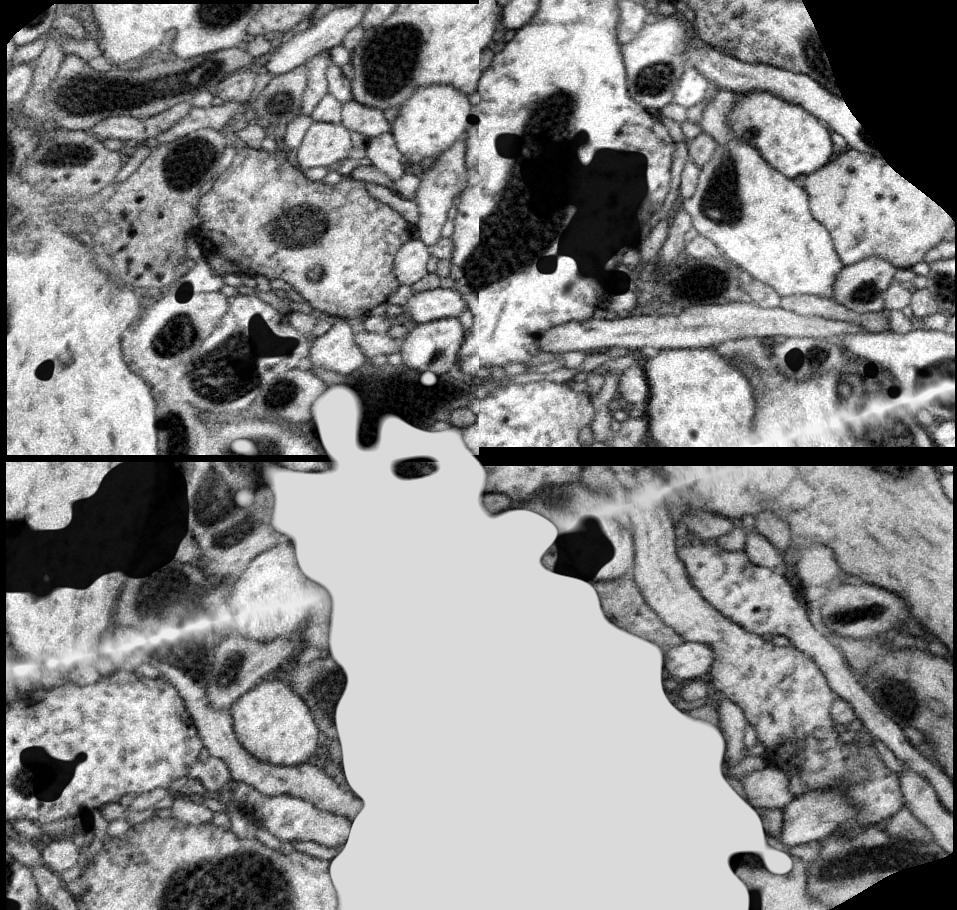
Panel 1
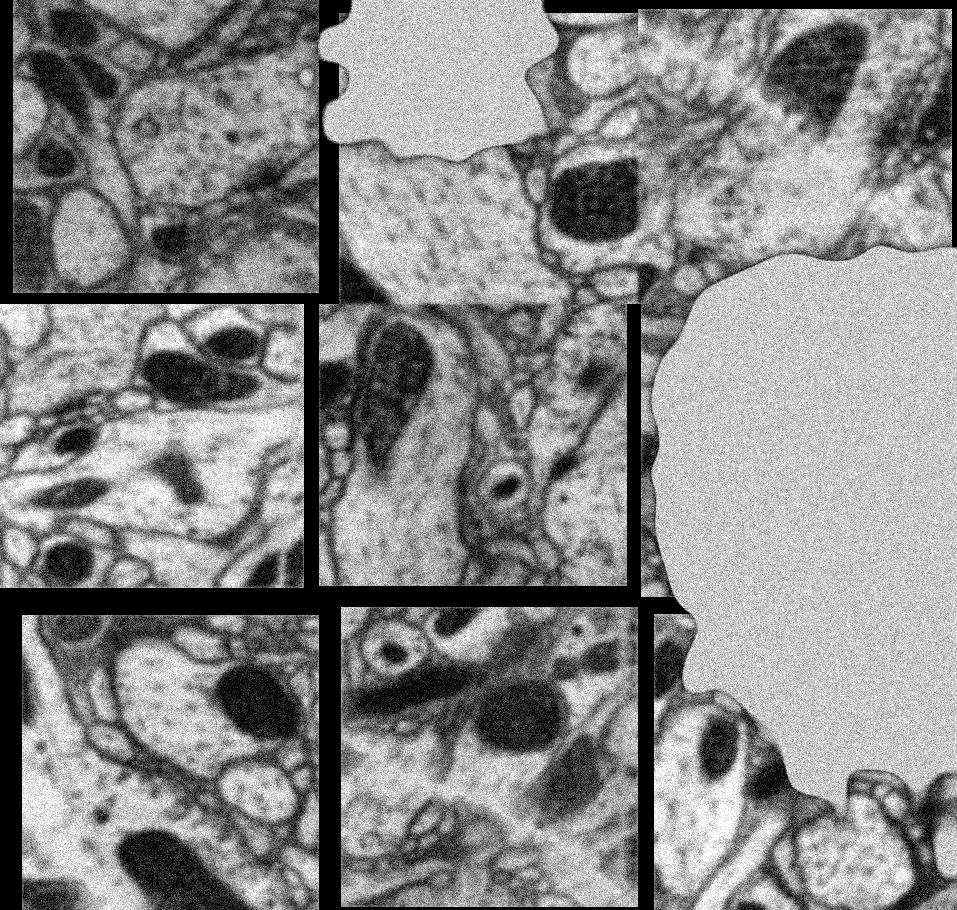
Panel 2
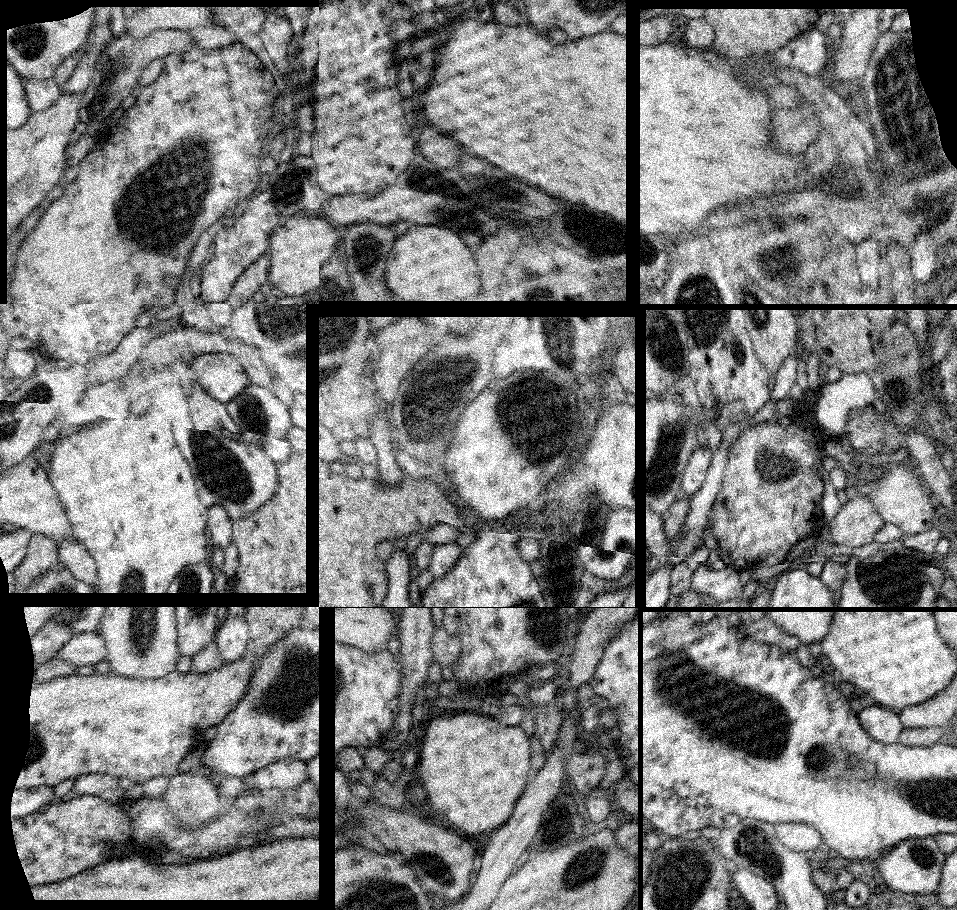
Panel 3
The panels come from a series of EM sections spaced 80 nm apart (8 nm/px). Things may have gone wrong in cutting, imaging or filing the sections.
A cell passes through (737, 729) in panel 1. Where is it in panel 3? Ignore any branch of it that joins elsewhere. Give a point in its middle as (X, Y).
(85, 649)

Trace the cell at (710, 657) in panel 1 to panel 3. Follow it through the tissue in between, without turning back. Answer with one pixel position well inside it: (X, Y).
(232, 637)

